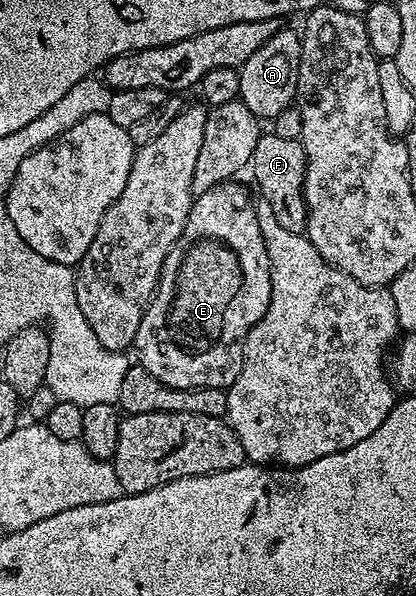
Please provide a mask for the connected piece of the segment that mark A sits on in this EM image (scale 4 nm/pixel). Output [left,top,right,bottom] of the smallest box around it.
[239,28,301,120]

